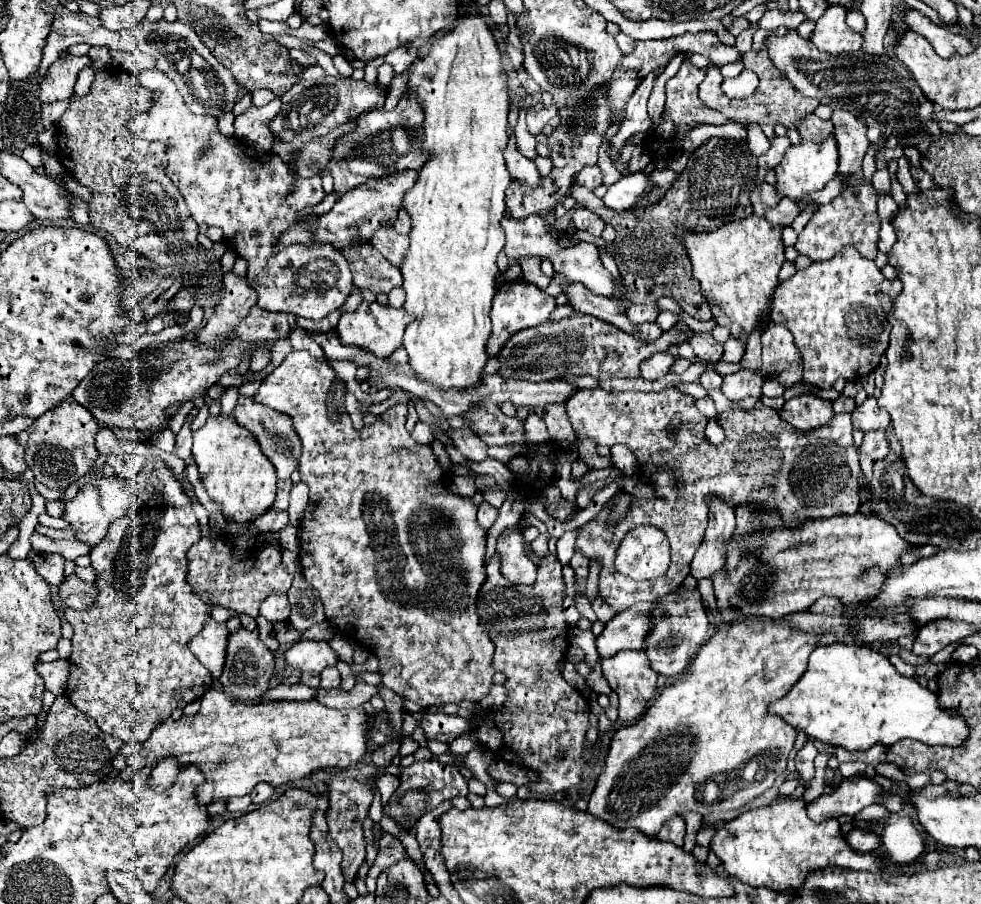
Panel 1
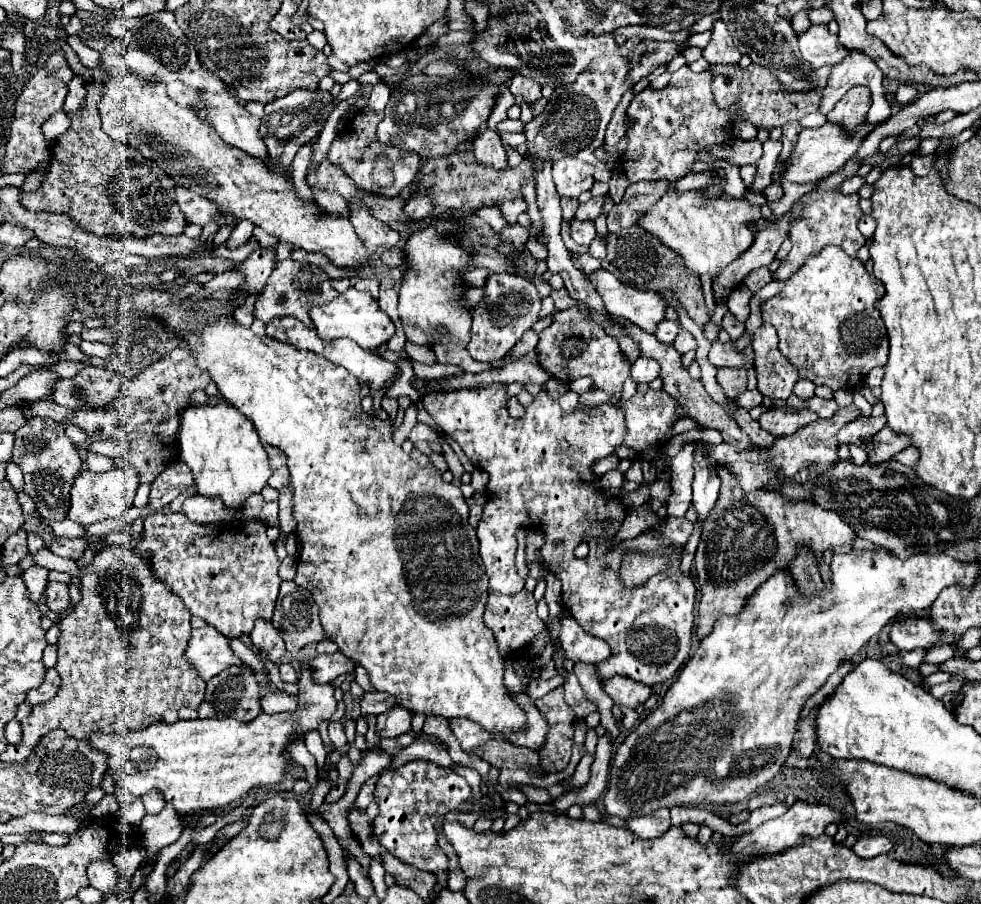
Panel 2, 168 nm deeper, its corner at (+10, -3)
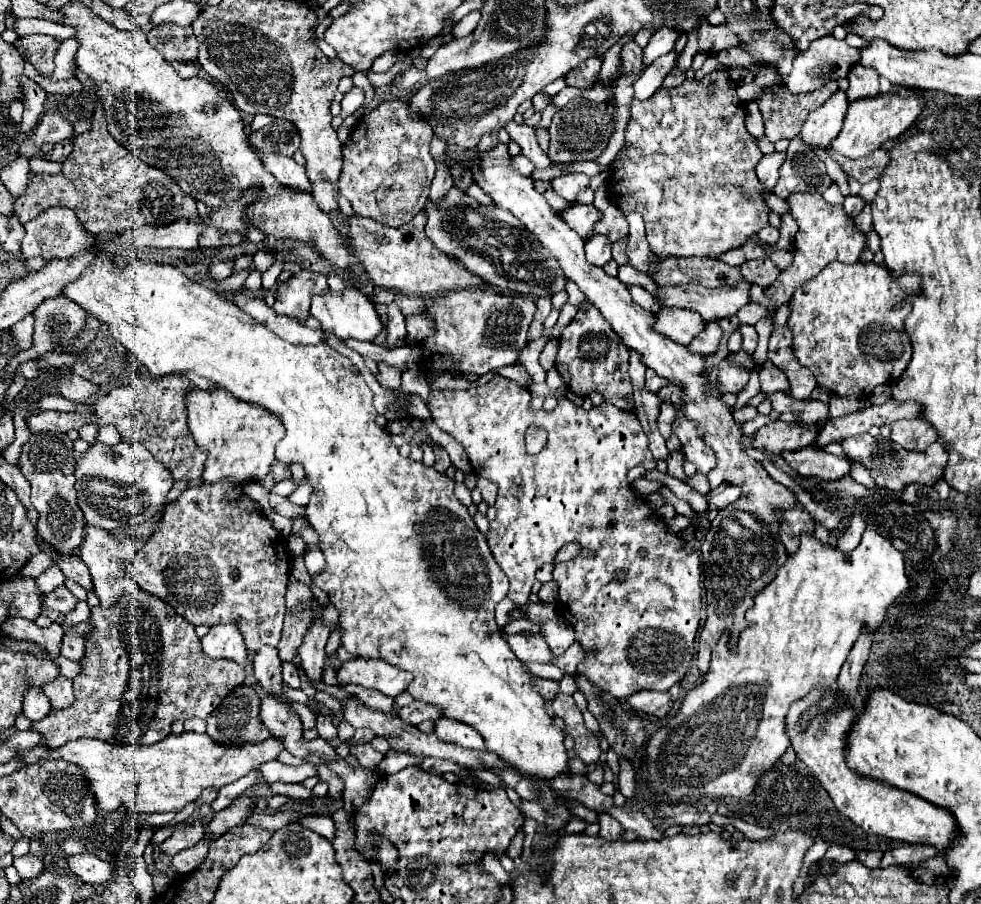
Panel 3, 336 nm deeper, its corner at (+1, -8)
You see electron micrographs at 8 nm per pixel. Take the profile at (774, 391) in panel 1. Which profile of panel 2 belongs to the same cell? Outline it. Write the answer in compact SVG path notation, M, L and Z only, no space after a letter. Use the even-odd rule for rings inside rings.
M746 390L746 392L736 400L736 404L738 404L740 408L744 408L744 410L752 410L754 406L762 404L762 396L760 396L758 390Z

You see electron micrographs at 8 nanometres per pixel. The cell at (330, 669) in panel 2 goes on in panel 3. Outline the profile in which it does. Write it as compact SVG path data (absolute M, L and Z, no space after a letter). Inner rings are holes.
M351 659L337 669L337 681L343 685L361 685L377 689L389 697L397 697L409 685L409 675L403 669L397 669L379 659Z

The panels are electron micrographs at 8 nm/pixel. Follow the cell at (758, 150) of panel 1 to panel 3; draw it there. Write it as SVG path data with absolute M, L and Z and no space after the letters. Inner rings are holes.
M765 193L763 195L765 197L765 203L767 203L767 207L771 209L771 211L775 211L775 213L779 213L779 215L783 215L783 213L787 213L787 203L783 201L783 199L779 199L775 193Z

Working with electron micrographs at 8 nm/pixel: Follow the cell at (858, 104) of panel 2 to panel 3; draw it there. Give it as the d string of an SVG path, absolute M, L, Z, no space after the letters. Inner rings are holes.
M855 63L851 67L847 79L849 79L847 95L849 95L851 101L879 95L879 75L875 71L861 67L861 63Z

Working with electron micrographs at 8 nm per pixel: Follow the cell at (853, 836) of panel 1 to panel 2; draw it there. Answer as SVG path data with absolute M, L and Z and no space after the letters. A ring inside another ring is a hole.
M864 836L854 844L854 854L860 858L874 858L880 854L888 854L892 850L892 842L886 836Z

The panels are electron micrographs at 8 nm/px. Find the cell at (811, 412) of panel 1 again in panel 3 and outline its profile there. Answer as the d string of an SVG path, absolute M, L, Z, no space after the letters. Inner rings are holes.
M771 421L769 425L761 427L755 433L753 447L759 451L767 449L769 453L779 455L781 451L801 449L813 443L819 427L817 425L803 425L803 423L785 423L785 421Z

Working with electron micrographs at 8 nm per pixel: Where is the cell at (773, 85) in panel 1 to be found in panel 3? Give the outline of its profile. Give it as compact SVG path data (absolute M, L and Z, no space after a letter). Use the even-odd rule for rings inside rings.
M827 81L821 89L815 89L811 93L801 93L801 95L795 95L795 93L787 91L785 83L765 87L763 93L757 99L759 111L761 111L763 121L765 121L765 137L769 141L773 141L773 143L779 141L779 139L793 139L793 137L797 137L799 131L801 131L801 127L803 127L803 123L805 123L805 119L807 119L807 115L813 109L821 107L829 99L829 95L833 95L835 89L837 89L837 83L835 81Z

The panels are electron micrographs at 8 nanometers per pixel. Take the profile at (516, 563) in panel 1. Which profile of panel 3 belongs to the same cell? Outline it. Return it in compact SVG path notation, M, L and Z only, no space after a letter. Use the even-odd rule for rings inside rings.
M495 375L489 383L467 391L431 391L427 403L435 425L463 445L475 473L499 487L495 501L497 517L491 521L487 543L509 579L507 597L517 605L525 605L535 582L536 565L553 563L561 545L577 541L581 553L573 561L559 563L553 569L553 579L559 583L559 615L571 621L577 641L593 651L589 659L581 661L577 673L617 699L629 697L641 689L669 691L685 677L695 653L693 643L700 626L704 593L701 559L687 541L667 531L667 527L657 521L661 517L631 491L627 471L643 463L647 451L647 437L641 423L635 413L621 411L611 403L601 403L585 411L561 397L553 411L531 411L529 399L527 389ZM533 423L547 431L547 445L537 455L525 451L523 439L525 429ZM641 549L647 553L639 555ZM617 569L627 569L623 583L613 579Z

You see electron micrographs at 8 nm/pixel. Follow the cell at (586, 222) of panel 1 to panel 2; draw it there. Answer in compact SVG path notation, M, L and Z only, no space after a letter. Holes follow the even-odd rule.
M574 220L572 222L572 238L576 244L580 246L590 246L590 242L596 238L596 228L594 228L594 222L578 222Z

